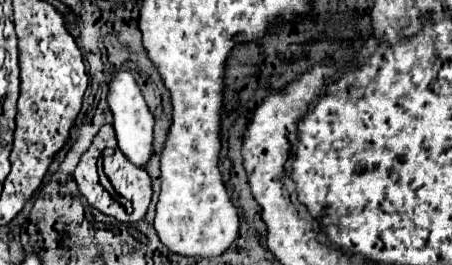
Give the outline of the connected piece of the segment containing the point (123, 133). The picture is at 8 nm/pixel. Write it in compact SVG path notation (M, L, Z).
M117 69L113 73L113 77L109 79L107 87L109 87L107 89L107 103L113 113L113 127L117 133L119 149L129 157L131 163L143 167L143 165L147 165L147 161L153 153L153 115L149 113L143 93L129 71Z

